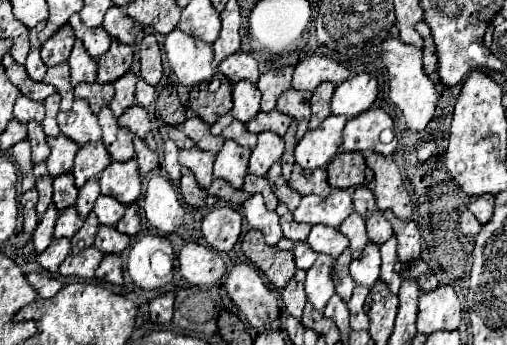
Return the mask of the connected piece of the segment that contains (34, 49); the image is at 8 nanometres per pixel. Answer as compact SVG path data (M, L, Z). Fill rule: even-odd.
M38 23L34 29L30 29L30 53L28 53L28 59L26 59L26 71L28 75L34 79L34 81L42 81L44 73L46 73L46 65L40 57L40 41L38 41L38 33L42 31L44 23Z

